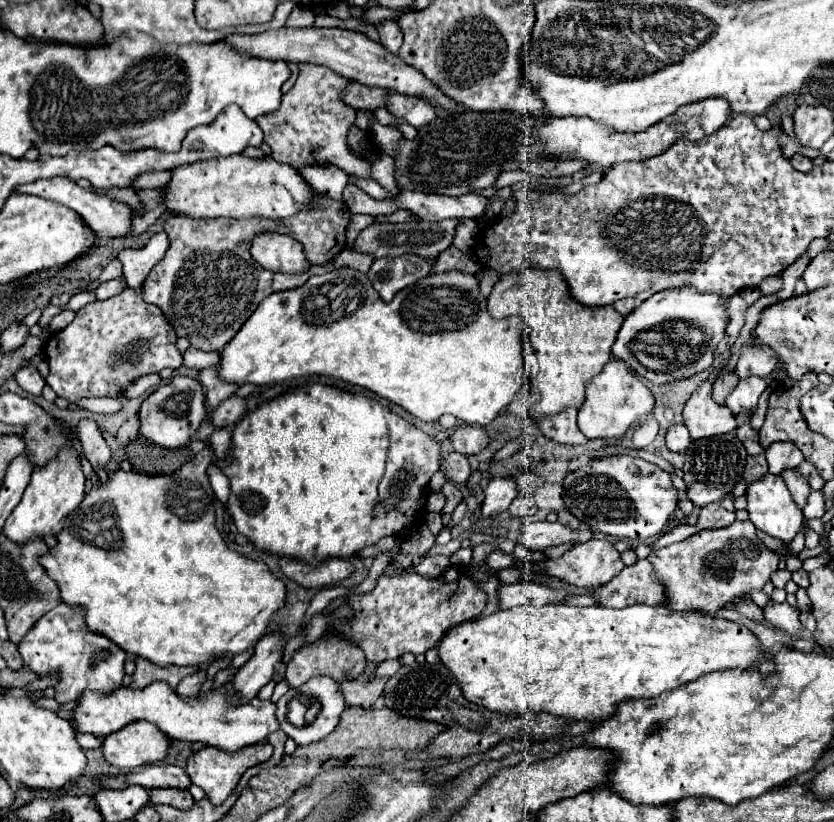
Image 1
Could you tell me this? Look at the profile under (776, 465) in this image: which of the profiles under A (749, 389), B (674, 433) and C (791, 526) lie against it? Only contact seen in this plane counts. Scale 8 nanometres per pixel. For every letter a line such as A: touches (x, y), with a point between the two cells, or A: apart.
A: apart
B: apart
C: touches (773, 473)

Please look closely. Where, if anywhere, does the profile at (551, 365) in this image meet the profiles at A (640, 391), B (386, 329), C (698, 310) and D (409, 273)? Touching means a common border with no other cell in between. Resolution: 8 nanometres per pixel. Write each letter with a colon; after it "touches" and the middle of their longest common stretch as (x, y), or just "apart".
A: touches (590, 380)
B: touches (521, 337)
C: touches (616, 334)
D: apart

